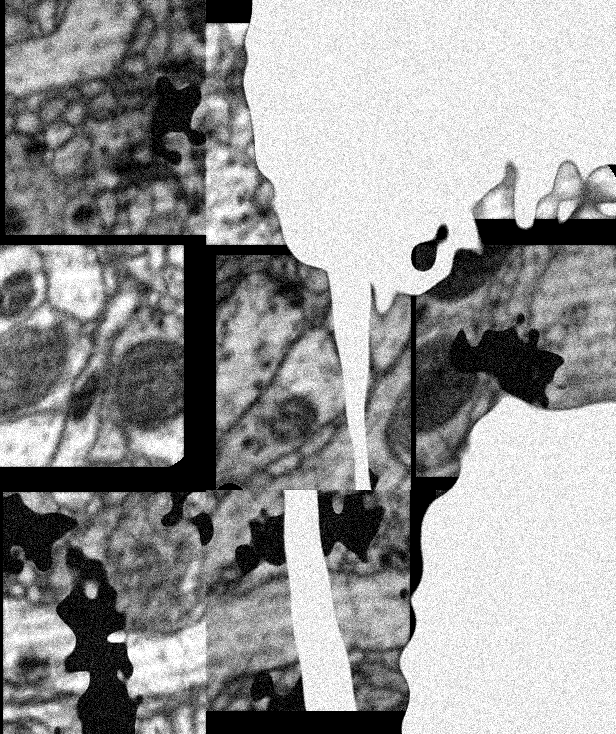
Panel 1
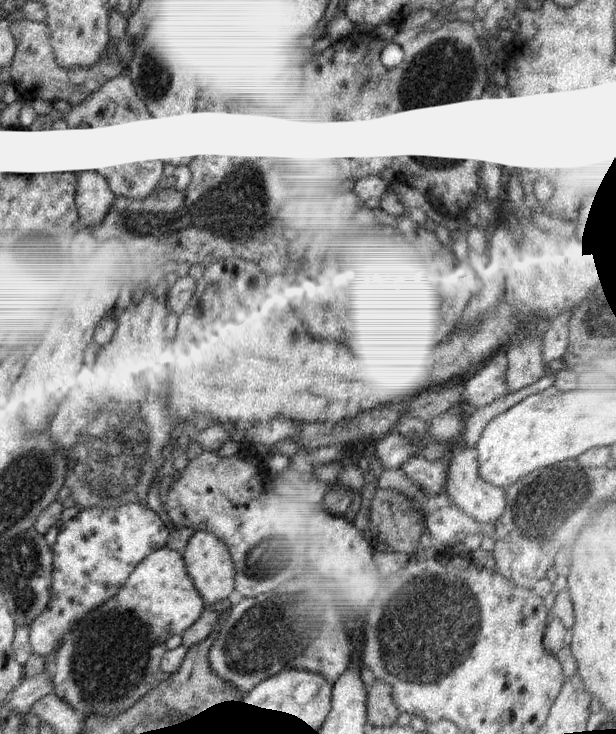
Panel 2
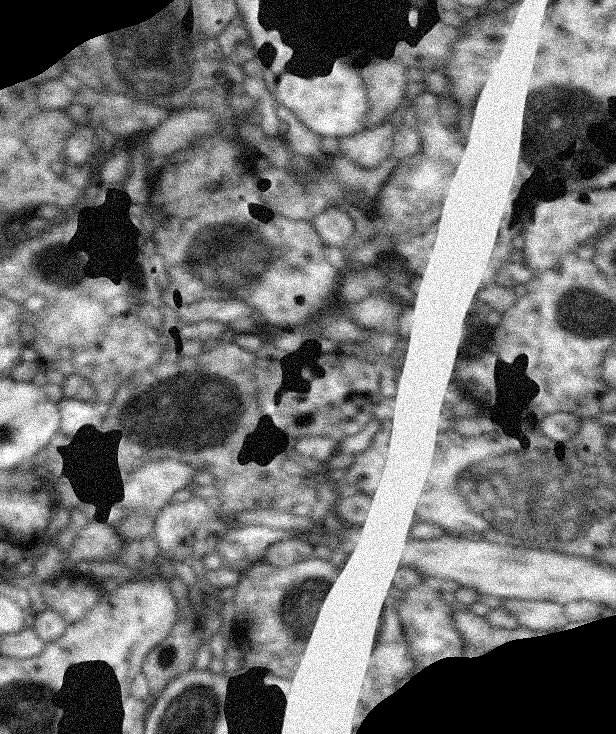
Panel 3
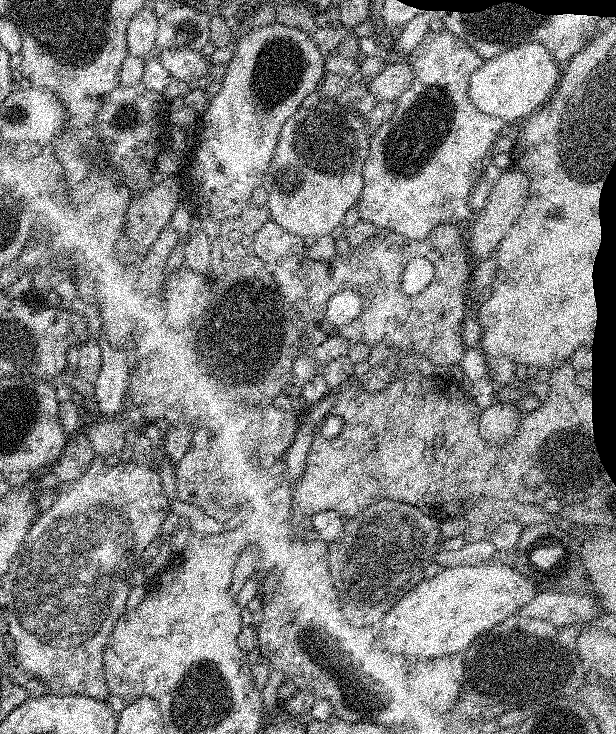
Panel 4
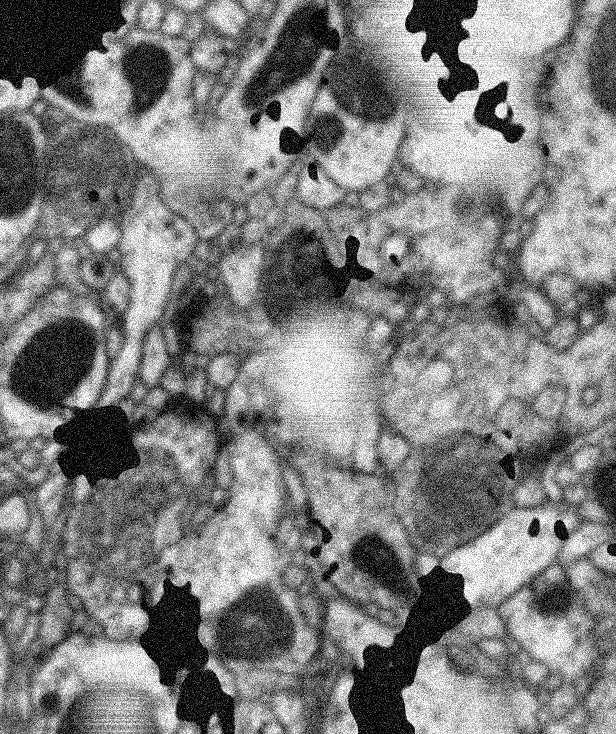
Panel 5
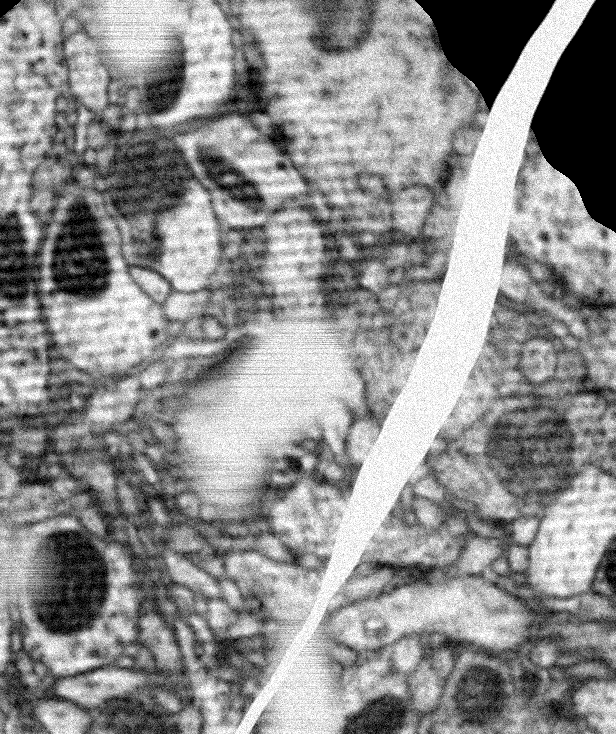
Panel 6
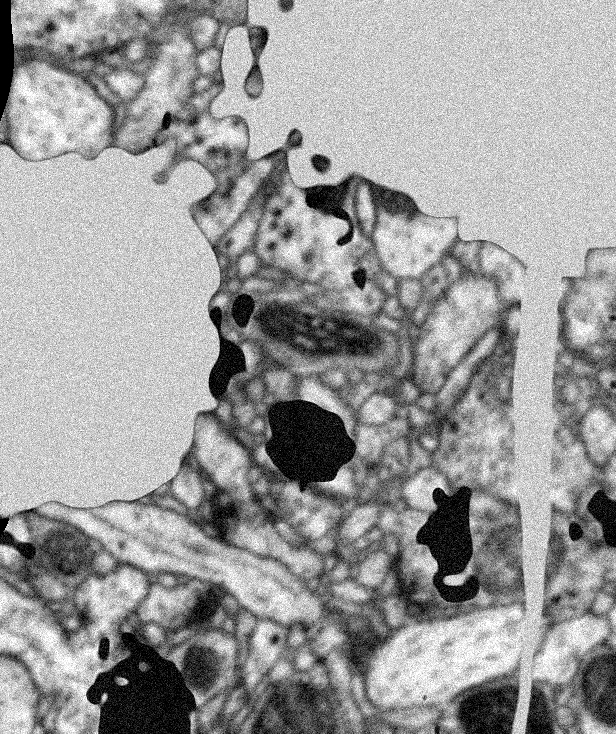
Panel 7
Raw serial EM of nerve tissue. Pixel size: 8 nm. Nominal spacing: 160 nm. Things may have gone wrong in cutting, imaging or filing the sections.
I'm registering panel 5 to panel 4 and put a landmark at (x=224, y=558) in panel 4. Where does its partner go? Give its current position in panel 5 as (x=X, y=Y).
(x=275, y=481)

